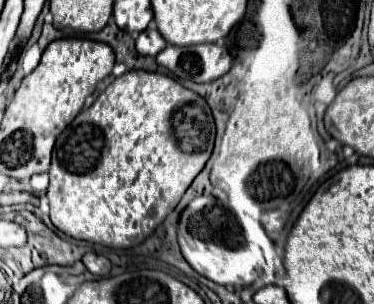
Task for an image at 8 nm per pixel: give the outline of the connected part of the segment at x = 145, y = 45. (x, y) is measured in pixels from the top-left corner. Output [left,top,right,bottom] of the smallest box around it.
[137,22,167,56]

